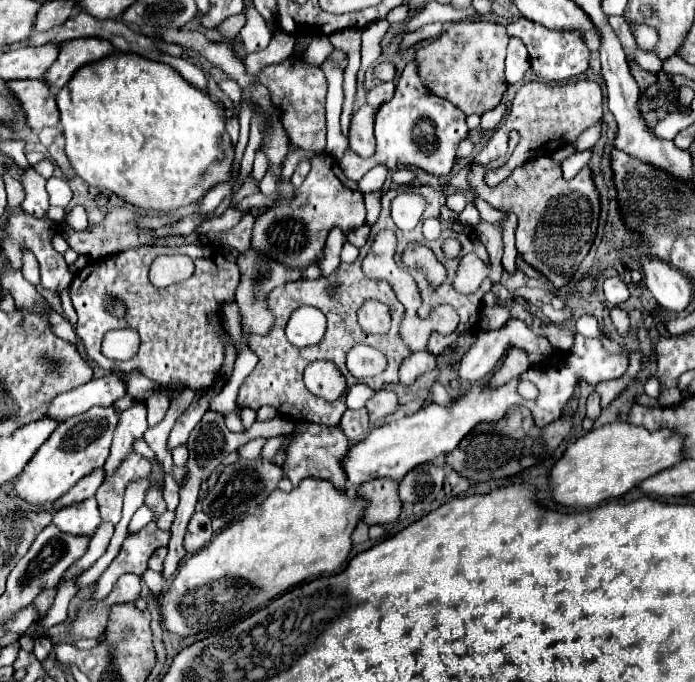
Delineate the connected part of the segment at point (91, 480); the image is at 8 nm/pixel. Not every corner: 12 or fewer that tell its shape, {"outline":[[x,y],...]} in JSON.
{"outline":[[95,470],[81,478],[59,502],[53,512],[79,500],[93,498],[103,482],[103,470]]}

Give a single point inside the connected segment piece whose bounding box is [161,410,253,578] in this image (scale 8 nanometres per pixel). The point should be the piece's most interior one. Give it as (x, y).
(210, 441)

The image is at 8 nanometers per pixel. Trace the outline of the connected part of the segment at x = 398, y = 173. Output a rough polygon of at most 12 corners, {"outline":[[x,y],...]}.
{"outline":[[409,168],[391,172],[395,184],[411,184],[415,178]]}

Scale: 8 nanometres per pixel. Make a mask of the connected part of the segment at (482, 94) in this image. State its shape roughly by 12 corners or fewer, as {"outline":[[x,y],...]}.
{"outline":[[451,24],[415,52],[429,92],[465,116],[499,104],[511,36]]}

